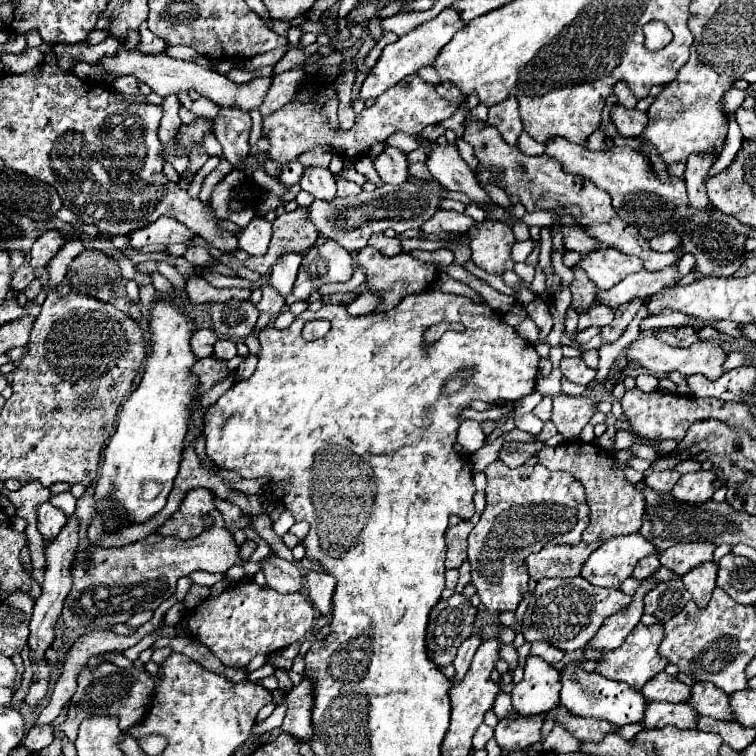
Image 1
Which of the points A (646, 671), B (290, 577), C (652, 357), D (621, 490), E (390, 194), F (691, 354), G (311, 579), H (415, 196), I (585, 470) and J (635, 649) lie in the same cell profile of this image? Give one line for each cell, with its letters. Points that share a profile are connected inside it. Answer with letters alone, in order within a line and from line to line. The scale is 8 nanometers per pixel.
A J
B
C F
D I
E H
G

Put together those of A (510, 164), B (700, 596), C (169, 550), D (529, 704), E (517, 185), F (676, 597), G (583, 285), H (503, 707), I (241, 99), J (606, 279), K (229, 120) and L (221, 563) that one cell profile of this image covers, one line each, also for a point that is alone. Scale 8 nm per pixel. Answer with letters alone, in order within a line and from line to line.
A E
B
C L
D
F
G
H
I
J
K

